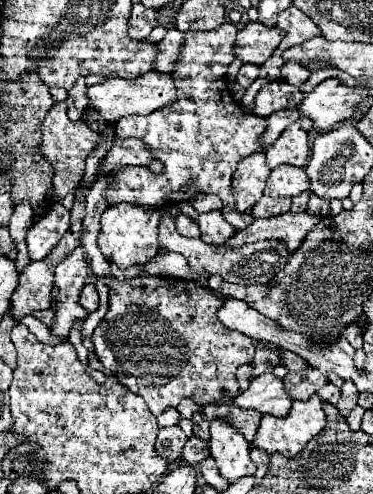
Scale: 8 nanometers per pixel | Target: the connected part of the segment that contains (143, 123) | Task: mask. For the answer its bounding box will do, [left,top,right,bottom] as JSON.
[105,23,266,229]

